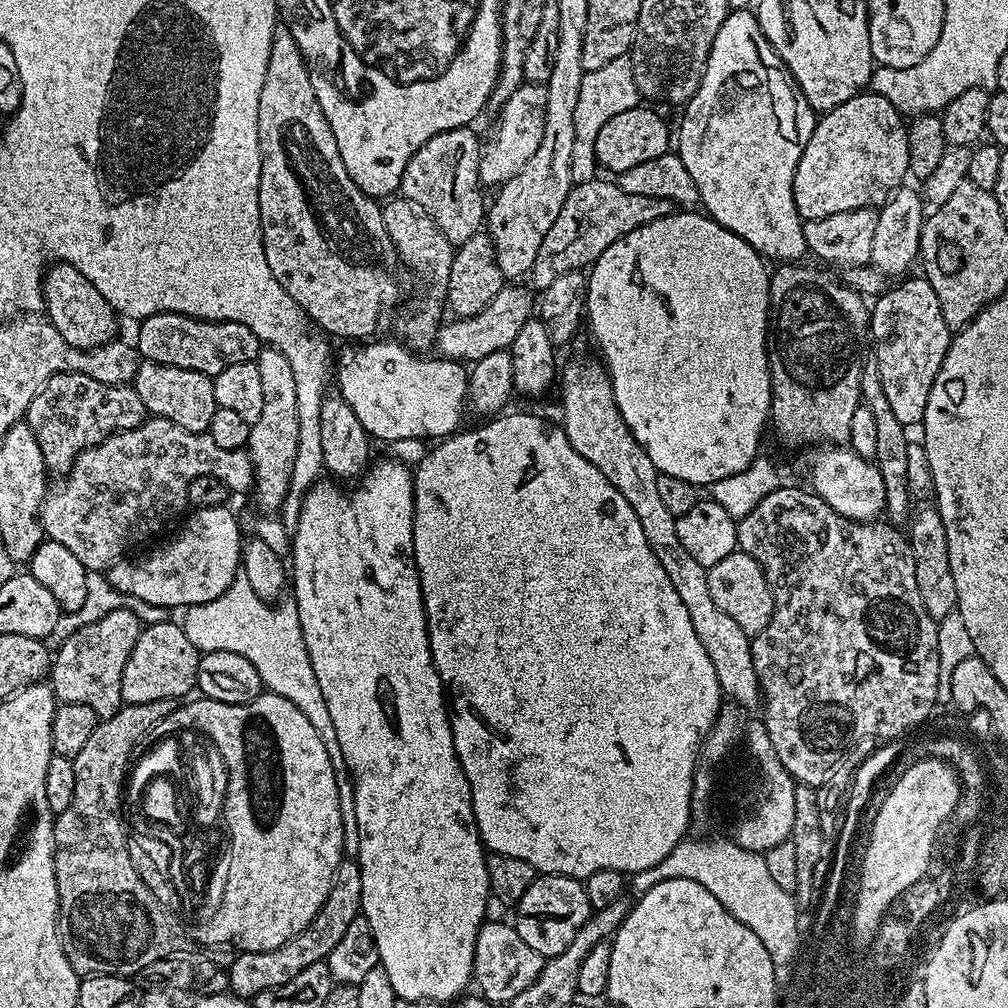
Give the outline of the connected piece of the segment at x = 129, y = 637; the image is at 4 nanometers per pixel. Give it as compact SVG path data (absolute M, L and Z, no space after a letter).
M118 609L59 641L60 649L55 649L50 669L52 693L57 701L82 702L82 706L94 710L97 718L114 715L124 704L122 670L126 670L126 658L130 658L134 642L138 642L141 627L141 620L129 609Z

